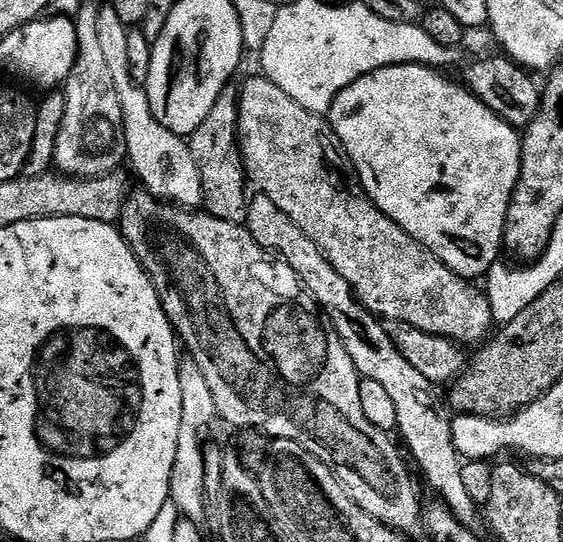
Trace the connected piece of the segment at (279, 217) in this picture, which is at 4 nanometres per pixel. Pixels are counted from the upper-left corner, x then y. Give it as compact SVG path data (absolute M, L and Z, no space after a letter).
M255 194L250 197L247 205L247 223L245 225L249 230L249 234L253 234L253 238L258 242L264 250L274 254L290 266L293 274L297 274L297 278L303 283L303 289L315 299L319 305L323 315L331 320L331 325L337 330L337 334L341 338L341 342L345 346L345 350L349 354L349 358L353 358L353 366L358 370L362 379L373 379L378 385L385 386L386 393L389 394L390 401L393 402L396 411L396 429L398 439L403 439L402 447L409 453L410 459L415 459L414 467L419 467L418 475L427 479L427 484L436 492L438 499L442 501L451 513L465 525L474 525L475 512L477 505L473 502L473 498L469 498L469 493L465 491L465 485L461 482L461 466L464 461L461 459L459 451L453 446L453 436L451 434L451 420L443 417L443 412L439 409L439 400L435 397L437 392L436 385L429 382L429 378L423 377L420 372L406 360L403 355L397 351L397 346L393 346L393 338L389 338L389 334L385 334L383 329L383 320L378 316L371 315L362 304L355 298L355 291L349 286L349 282L345 282L345 278L341 278L341 274L337 274L337 270L333 270L333 266L329 262L329 258L325 258L325 254L321 254L321 250L317 250L317 246L313 246L313 238L305 238L305 234L290 220L284 212L279 209L276 204L268 196Z

